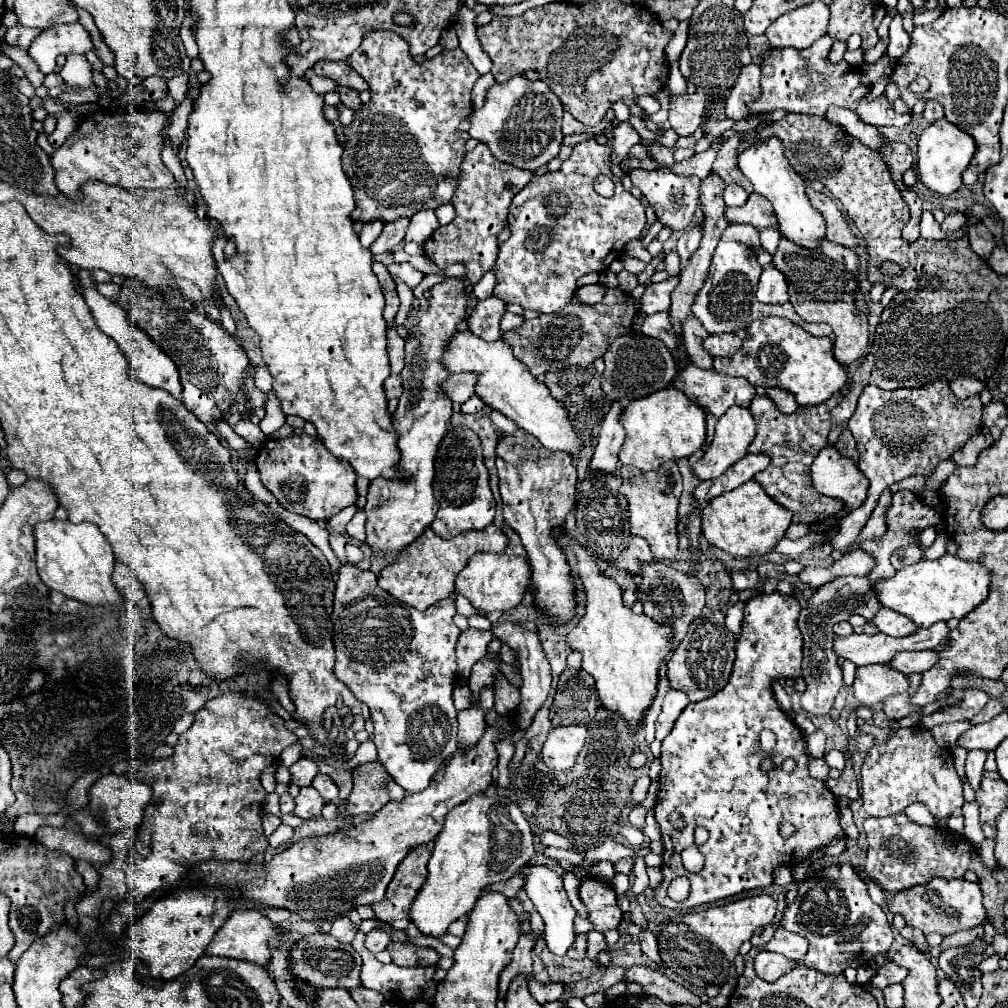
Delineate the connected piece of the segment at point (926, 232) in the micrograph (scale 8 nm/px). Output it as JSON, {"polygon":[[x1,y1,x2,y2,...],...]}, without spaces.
{"polygon":[[923,212,921,214,921,222,919,222,919,228,921,228,921,236,923,238,929,238,929,240,941,240,941,238,961,238,961,234,967,234,967,226,963,226,961,230,957,232,941,232,941,228,937,226,937,220,933,218,931,212]]}

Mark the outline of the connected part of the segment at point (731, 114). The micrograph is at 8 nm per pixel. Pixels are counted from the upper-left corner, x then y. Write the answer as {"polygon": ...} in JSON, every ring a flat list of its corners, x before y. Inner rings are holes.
{"polygon":[[749,64,741,68,741,74,737,78,737,84,727,96,725,102,725,114,731,120,741,120,747,118,751,112,753,102,761,94,761,68,757,64]]}

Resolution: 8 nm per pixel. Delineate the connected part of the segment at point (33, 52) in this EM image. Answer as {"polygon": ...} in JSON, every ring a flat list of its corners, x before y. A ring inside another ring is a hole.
{"polygon":[[75,22,75,24,53,26,41,32,33,40,29,48,29,56,43,74,51,74,55,70,55,60,59,54,71,54,71,52,85,54,91,48,93,44,87,30,79,22]]}

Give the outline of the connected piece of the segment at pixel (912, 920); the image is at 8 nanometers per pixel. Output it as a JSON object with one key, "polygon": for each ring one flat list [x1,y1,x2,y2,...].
{"polygon":[[933,880,921,886,913,886,905,892,895,894,889,900,889,910,893,914,901,914,909,926,919,928,925,934,937,932,941,936,951,936,955,932,975,928,983,924,987,916,981,904,979,884,967,880]]}

